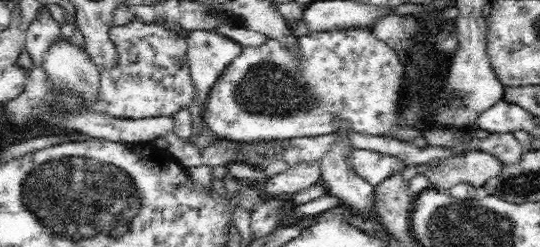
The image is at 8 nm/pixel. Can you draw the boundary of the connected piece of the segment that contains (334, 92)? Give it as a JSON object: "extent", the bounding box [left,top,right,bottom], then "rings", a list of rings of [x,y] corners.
{"extent":[205,28,406,141],"rings":[[[353,28],[350,30],[332,31],[325,33],[300,32],[301,50],[303,50],[303,63],[296,65],[296,61],[292,60],[288,53],[285,53],[275,41],[268,40],[263,47],[257,49],[245,48],[243,55],[237,57],[231,64],[223,70],[222,77],[213,84],[211,93],[209,94],[209,101],[207,104],[207,113],[205,113],[205,120],[211,127],[211,130],[216,133],[218,137],[231,137],[234,139],[241,139],[243,141],[251,141],[255,137],[281,137],[282,139],[293,139],[293,137],[317,137],[317,135],[327,135],[332,133],[336,127],[334,125],[334,118],[336,114],[342,115],[346,119],[347,124],[355,130],[355,132],[367,132],[371,135],[376,135],[379,132],[387,130],[392,125],[393,114],[396,113],[397,105],[400,103],[400,93],[402,82],[404,81],[404,72],[406,66],[404,62],[400,61],[399,55],[395,49],[392,49],[387,42],[377,37],[377,34],[372,29],[367,28]]]}

